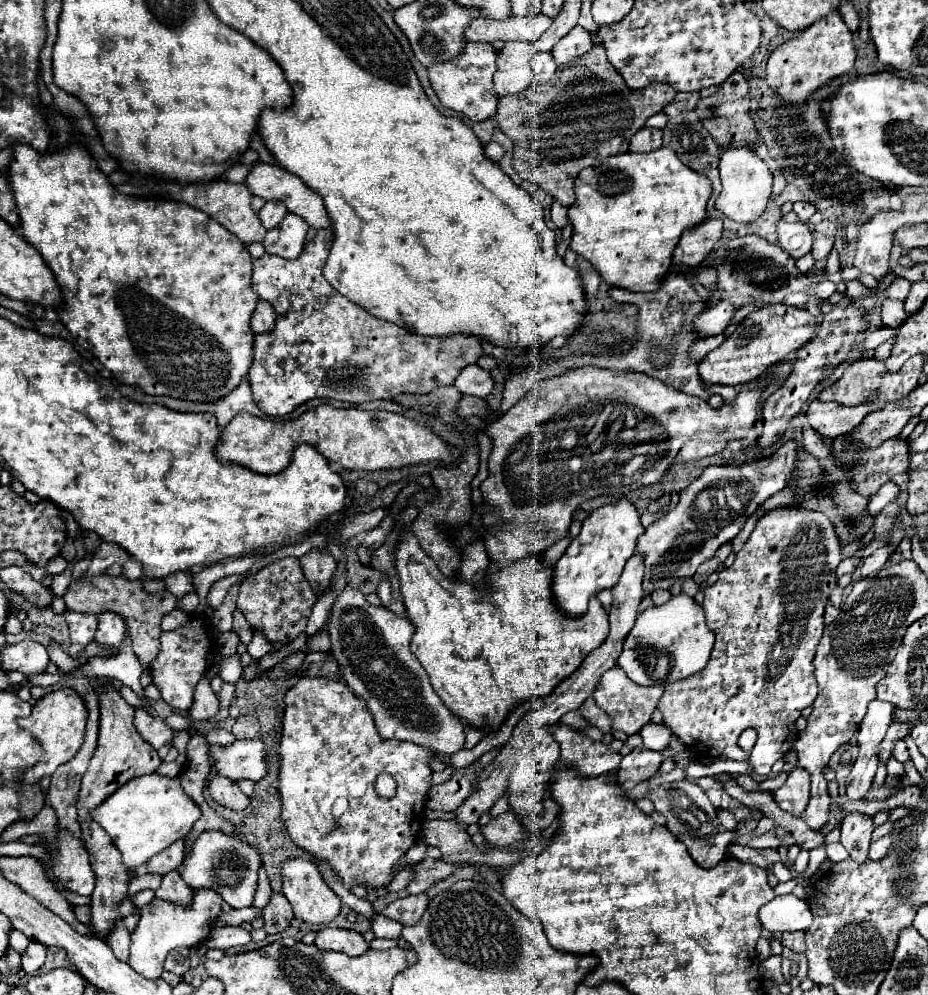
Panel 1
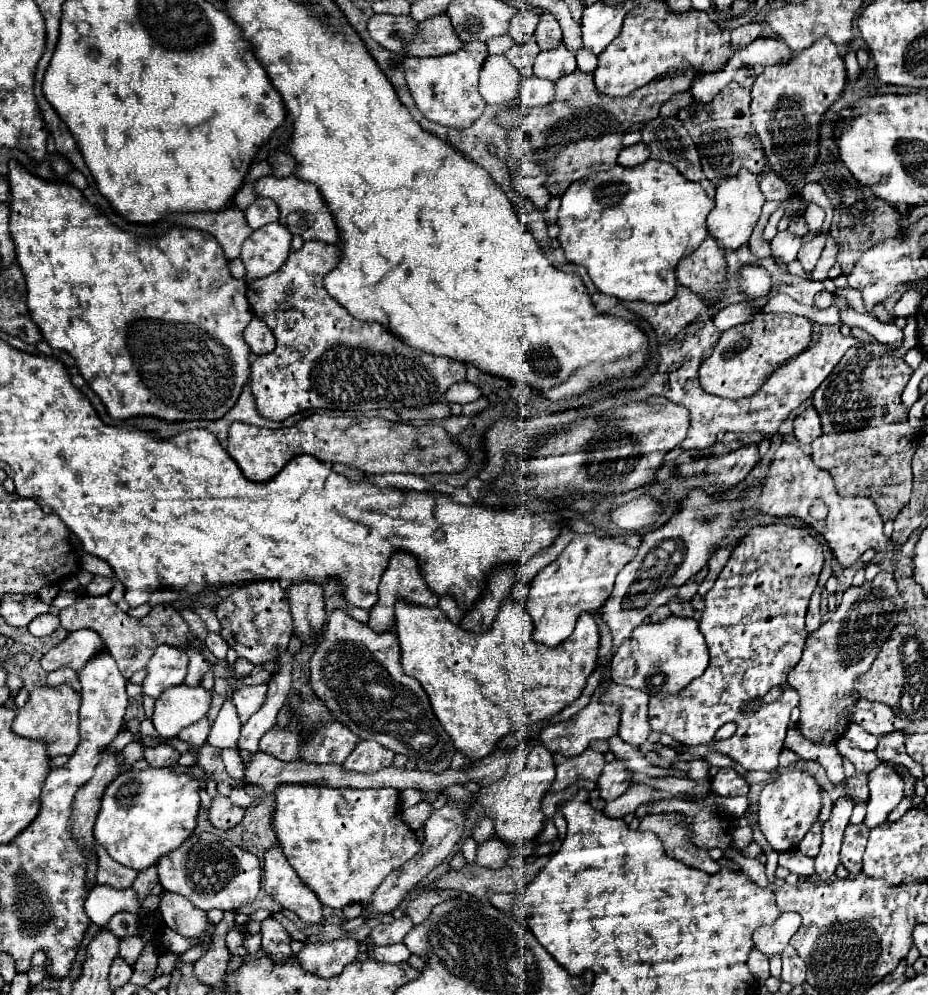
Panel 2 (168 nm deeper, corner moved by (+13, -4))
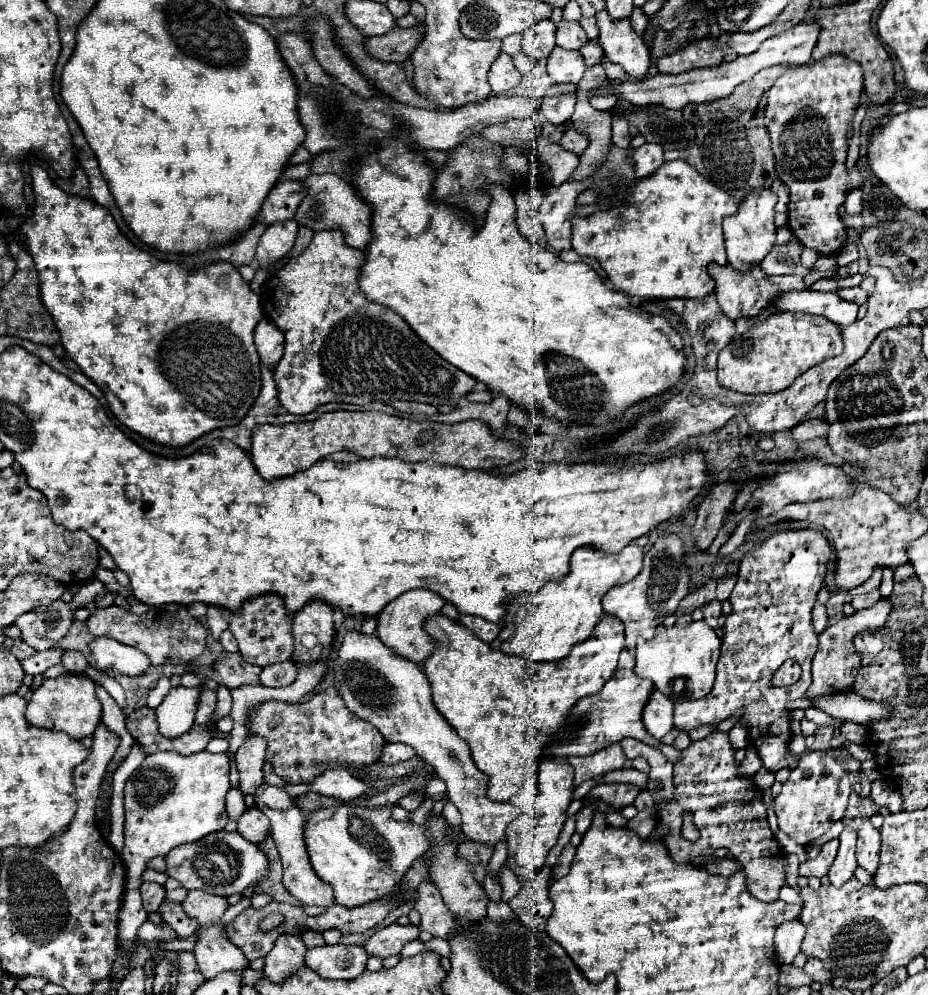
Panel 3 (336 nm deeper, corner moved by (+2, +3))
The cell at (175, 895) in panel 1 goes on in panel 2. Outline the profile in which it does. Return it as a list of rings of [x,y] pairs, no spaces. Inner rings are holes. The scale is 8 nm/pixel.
[[[169,891],[161,897],[159,909],[161,909],[163,923],[169,929],[173,929],[175,933],[179,933],[187,939],[197,939],[195,945],[203,943],[207,927],[211,925],[205,911],[193,907],[193,903],[189,903],[189,899],[185,899],[177,893],[169,893]]]

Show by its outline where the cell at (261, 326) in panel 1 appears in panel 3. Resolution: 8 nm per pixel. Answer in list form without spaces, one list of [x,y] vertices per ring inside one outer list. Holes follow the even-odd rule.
[[[264,318],[254,330],[254,344],[258,348],[260,360],[272,368],[278,364],[284,350],[284,334],[280,332],[280,328],[276,328],[276,324]]]

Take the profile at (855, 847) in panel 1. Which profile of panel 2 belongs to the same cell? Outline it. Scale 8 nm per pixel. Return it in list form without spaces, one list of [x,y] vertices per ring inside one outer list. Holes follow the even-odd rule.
[[[847,825],[845,837],[843,837],[843,847],[841,847],[841,863],[851,875],[861,873],[861,857],[867,845],[867,835],[869,829],[865,825]]]

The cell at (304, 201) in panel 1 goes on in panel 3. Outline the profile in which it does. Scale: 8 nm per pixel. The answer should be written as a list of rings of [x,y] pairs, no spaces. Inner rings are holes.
[[[310,174],[308,178],[302,180],[304,182],[304,190],[306,190],[306,198],[300,204],[298,214],[294,216],[294,220],[300,226],[308,226],[314,232],[318,230],[340,230],[346,238],[346,244],[358,250],[364,250],[370,242],[370,216],[372,210],[366,202],[362,202],[354,188],[350,184],[346,184],[340,176],[336,174]]]

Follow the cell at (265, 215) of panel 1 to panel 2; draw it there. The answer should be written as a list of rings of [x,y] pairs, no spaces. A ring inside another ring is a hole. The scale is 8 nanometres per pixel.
[[[257,197],[245,211],[247,223],[251,229],[259,229],[267,223],[279,221],[279,209],[277,203],[273,199],[265,199],[265,197]]]

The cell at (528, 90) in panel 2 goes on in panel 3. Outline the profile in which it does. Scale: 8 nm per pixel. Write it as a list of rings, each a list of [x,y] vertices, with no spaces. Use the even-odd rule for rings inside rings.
[[[562,84],[560,88],[564,88],[562,94],[546,94],[542,98],[542,106],[540,112],[548,116],[548,122],[552,124],[564,124],[570,120],[572,112],[574,112],[574,88],[572,84]]]

